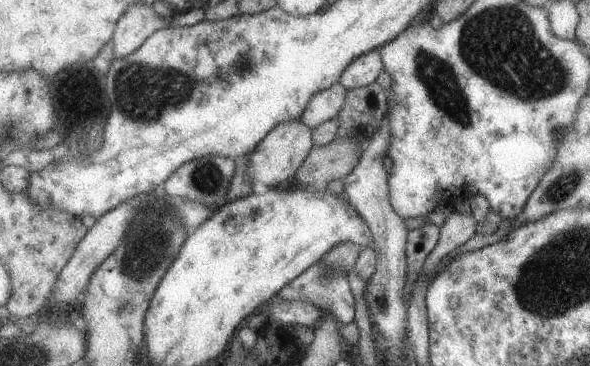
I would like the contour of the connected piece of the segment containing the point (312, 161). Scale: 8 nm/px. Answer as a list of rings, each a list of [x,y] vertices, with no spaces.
[[[337,136],[326,146],[313,146],[294,177],[302,186],[324,189],[330,180],[342,180],[358,164],[360,155],[356,140]]]

